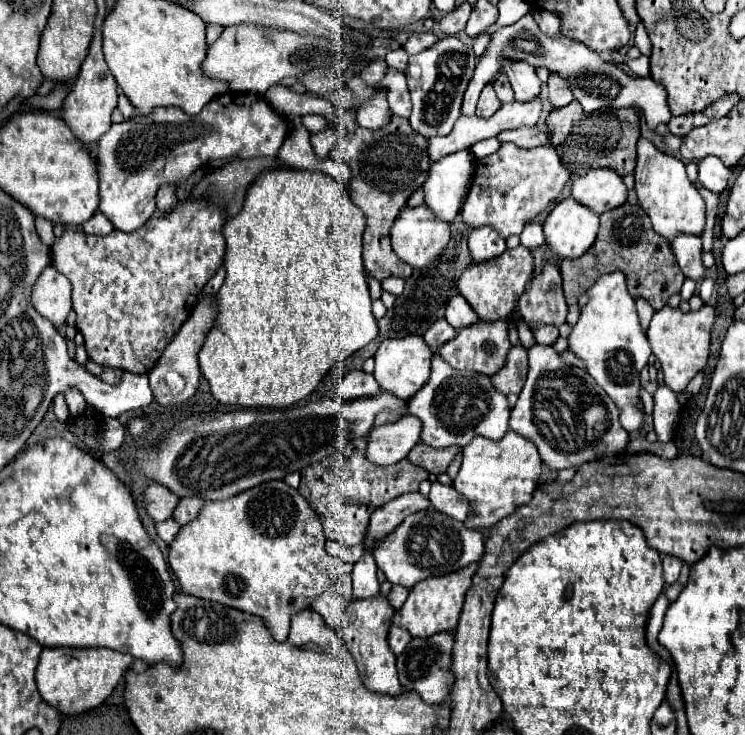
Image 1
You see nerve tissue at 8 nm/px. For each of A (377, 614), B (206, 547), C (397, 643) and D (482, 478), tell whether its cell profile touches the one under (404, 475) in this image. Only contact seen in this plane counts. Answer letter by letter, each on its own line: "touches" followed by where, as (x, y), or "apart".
A: apart
B: touches (314, 511)
C: apart
D: apart

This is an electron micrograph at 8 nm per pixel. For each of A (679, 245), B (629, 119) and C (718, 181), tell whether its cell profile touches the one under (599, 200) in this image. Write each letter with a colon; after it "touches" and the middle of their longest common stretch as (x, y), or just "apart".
A: apart
B: touches (600, 167)
C: apart

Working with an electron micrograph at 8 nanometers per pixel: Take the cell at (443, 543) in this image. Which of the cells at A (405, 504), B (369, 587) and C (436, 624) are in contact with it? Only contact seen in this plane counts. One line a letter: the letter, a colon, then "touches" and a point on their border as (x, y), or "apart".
A: touches (399, 525)
B: touches (374, 559)
C: touches (444, 574)

